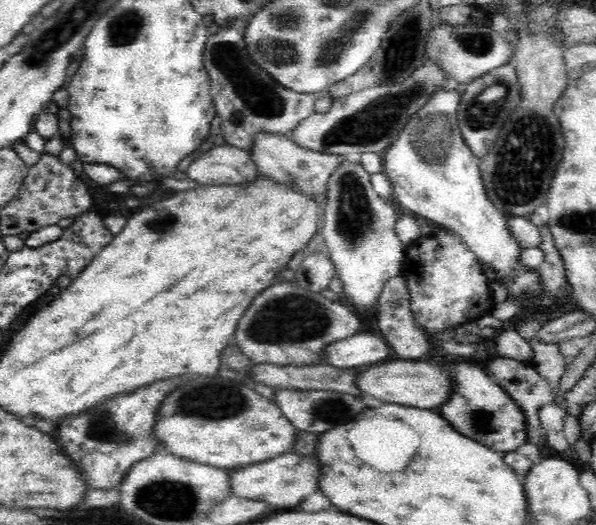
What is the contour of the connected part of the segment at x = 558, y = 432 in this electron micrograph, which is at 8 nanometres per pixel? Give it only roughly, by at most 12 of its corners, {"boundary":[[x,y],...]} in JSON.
{"boundary":[[556,403],[539,408],[544,442],[557,456],[574,458],[564,437],[566,409]]}

